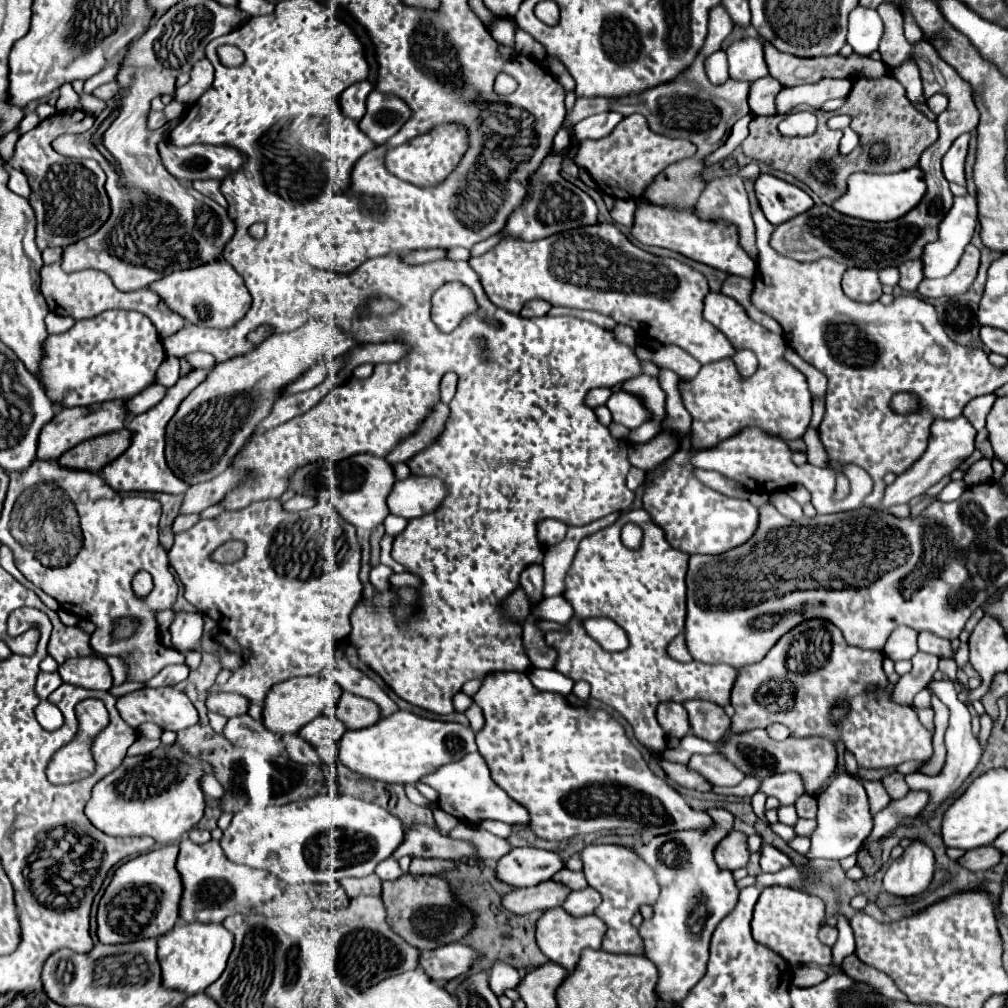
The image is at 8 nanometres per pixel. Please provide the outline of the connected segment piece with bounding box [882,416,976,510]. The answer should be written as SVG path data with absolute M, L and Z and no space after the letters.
M960 416L954 420L936 420L930 430L930 440L924 456L916 460L904 474L900 474L888 488L886 496L882 500L882 510L888 510L892 504L904 504L910 502L914 496L924 494L930 486L934 486L942 476L948 476L952 470L956 470L972 452L974 452L974 436L976 430L972 424Z

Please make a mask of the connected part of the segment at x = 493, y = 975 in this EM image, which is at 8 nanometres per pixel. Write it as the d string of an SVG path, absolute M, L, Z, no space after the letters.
M496 960L492 970L490 970L490 988L494 994L504 994L506 988L516 988L516 984L520 982L520 976L516 972L514 966Z

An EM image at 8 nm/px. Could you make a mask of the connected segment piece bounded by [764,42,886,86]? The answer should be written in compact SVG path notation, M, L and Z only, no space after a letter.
M764 42L764 56L766 56L770 76L776 78L782 86L812 84L812 82L818 82L820 78L854 78L858 72L862 72L862 76L870 76L870 78L878 78L878 76L886 74L884 62L878 62L878 60L872 60L866 56L858 56L858 54L852 54L848 58L844 58L840 54L822 56L822 58L796 58L792 54L782 54L770 42Z

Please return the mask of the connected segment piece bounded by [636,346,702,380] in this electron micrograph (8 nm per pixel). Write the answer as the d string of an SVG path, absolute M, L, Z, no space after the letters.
M638 346L636 354L644 360L654 362L656 366L674 370L680 378L686 378L686 380L694 378L702 366L698 360L694 360L688 352L684 352L678 346L660 346L656 350L650 350L646 346Z

